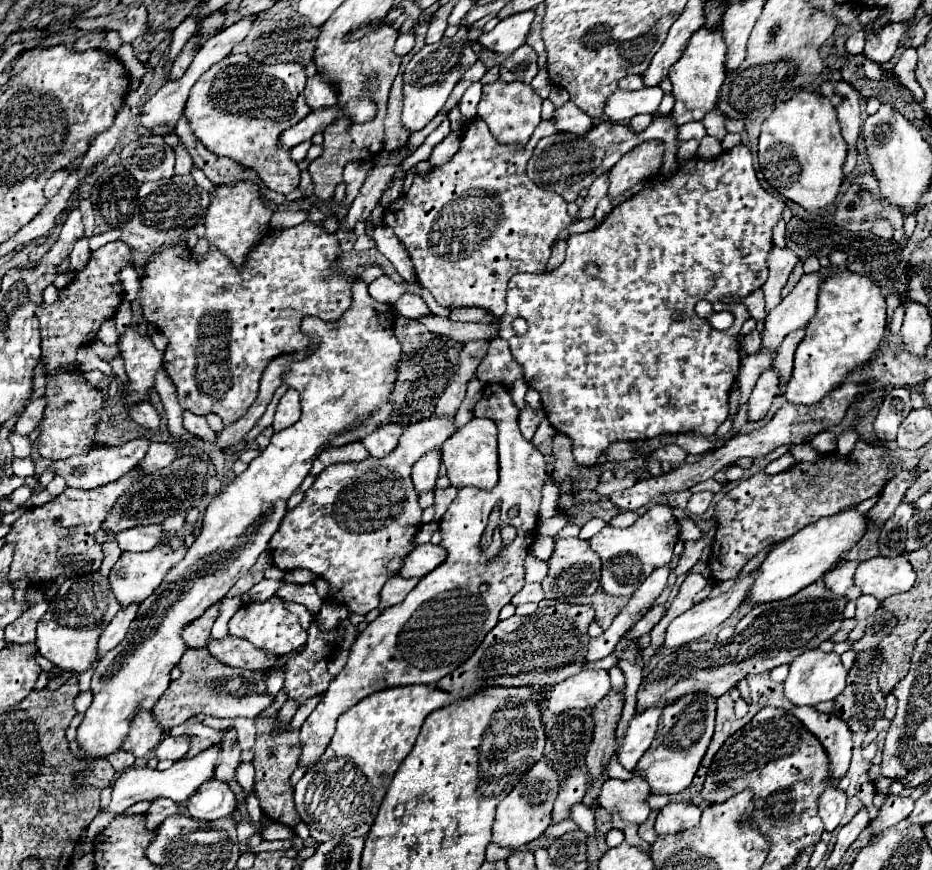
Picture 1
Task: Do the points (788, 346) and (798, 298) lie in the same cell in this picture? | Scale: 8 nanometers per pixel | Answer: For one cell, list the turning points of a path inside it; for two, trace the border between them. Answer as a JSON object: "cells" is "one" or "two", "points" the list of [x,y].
{"cells":"two","points":[[773,357],[775,357],[776,352],[779,350],[780,344],[784,341],[784,338],[788,334],[790,334],[790,332],[805,329]]}

